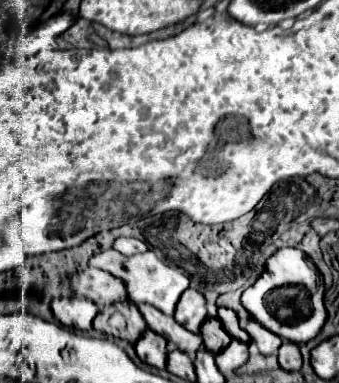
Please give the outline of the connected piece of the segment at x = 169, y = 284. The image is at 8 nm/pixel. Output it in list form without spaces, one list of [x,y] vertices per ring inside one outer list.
[[[114,248],[110,250],[104,250],[100,254],[96,254],[92,260],[90,260],[90,266],[96,266],[100,270],[106,270],[110,272],[112,276],[124,280],[126,288],[128,288],[128,296],[134,304],[152,304],[156,306],[160,312],[164,314],[170,314],[174,316],[174,310],[176,310],[176,304],[182,296],[182,292],[190,286],[190,280],[178,270],[178,268],[172,268],[172,266],[166,266],[164,262],[160,262],[156,258],[156,254],[152,252],[144,252],[144,254],[136,254],[136,256],[122,256],[120,252],[116,252]]]

